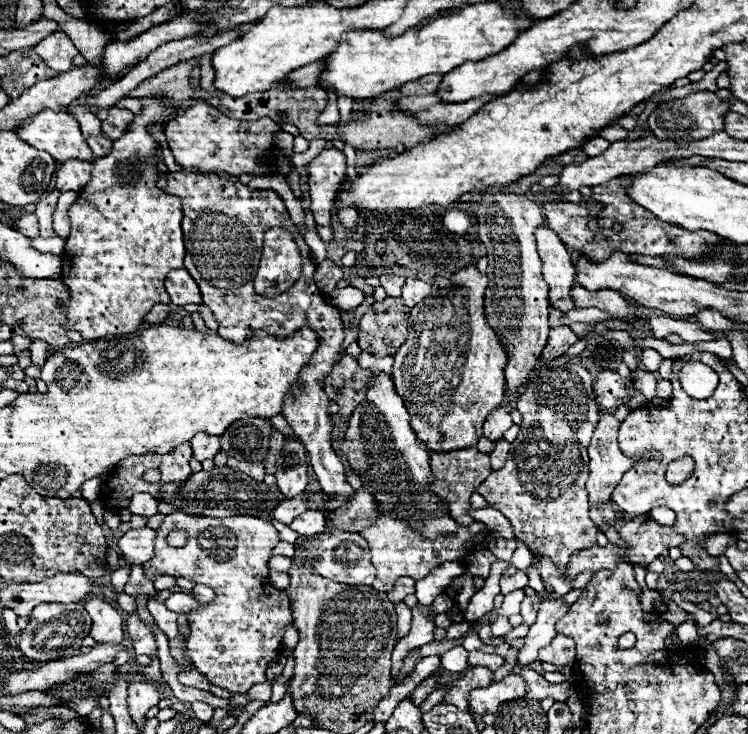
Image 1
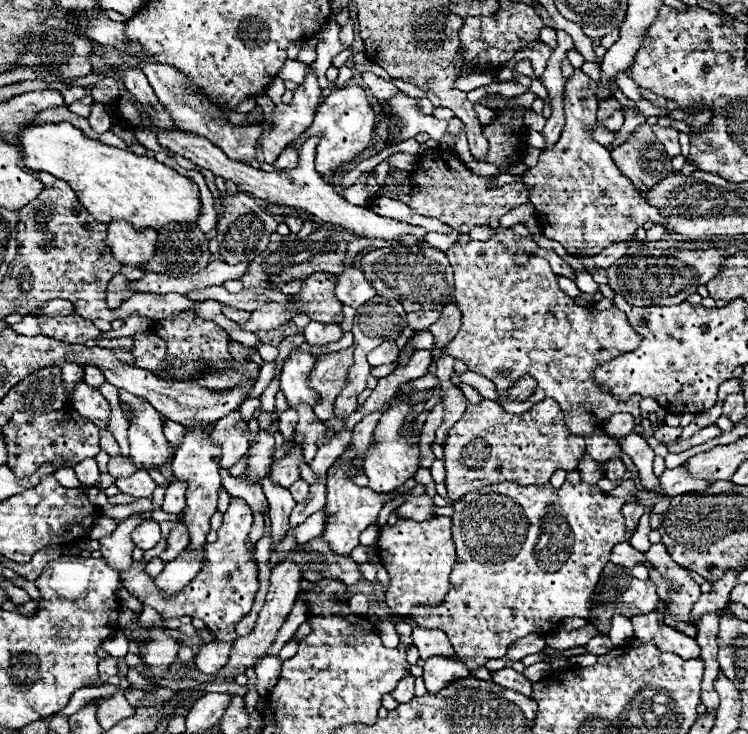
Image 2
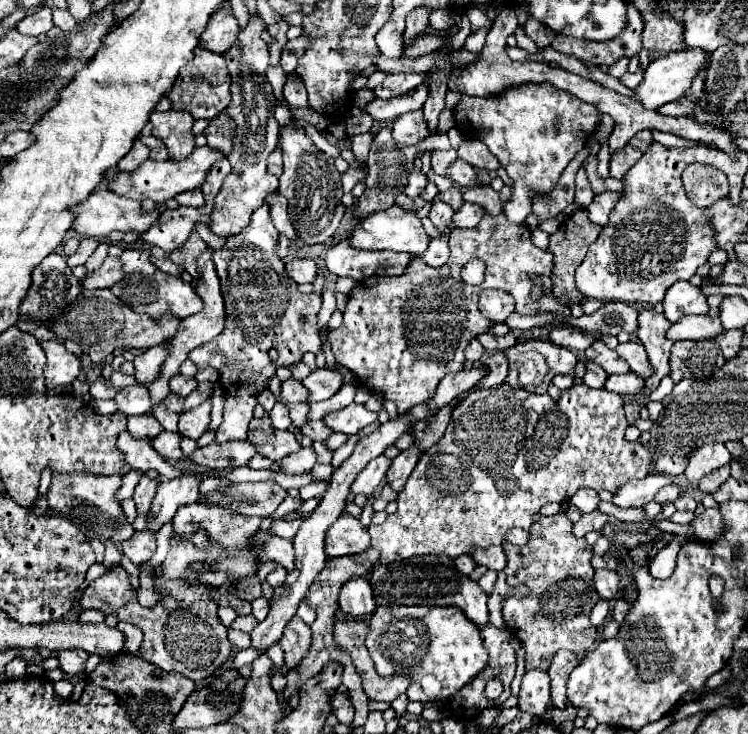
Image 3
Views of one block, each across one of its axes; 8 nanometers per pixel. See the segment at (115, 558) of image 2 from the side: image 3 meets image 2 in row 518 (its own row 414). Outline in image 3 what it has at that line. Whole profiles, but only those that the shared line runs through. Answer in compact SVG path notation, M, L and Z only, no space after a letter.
M142 384L122 388L114 396L114 402L118 404L118 412L126 416L142 416L150 410L150 394Z

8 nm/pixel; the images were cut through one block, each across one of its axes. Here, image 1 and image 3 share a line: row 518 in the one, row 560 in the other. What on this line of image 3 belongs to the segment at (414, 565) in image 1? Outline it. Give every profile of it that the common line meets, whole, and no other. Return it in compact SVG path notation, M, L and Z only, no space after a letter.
M500 384L500 386L494 386L494 388L486 388L486 390L476 390L476 392L470 392L470 396L466 398L466 400L462 400L456 408L454 408L454 412L452 412L452 418L450 418L450 424L448 424L448 428L446 428L446 434L428 450L428 452L424 452L422 456L420 456L420 460L418 460L418 464L416 464L416 468L414 468L414 472L410 474L410 478L408 478L408 482L406 482L406 488L404 488L404 492L400 492L400 496L398 496L398 512L396 514L392 514L392 516L388 516L380 526L370 526L370 536L372 536L372 546L380 552L380 560L374 564L374 568L376 566L380 566L380 564L392 564L392 562L398 562L398 560L406 560L406 558L410 558L410 556L424 556L424 554L436 554L436 556L450 556L450 558L458 558L458 556L462 556L462 554L470 554L470 548L488 548L488 546L492 546L492 544L502 544L504 542L504 534L510 530L510 528L522 528L522 530L528 530L530 526L532 526L532 516L544 506L544 504L548 504L548 502L568 502L574 494L576 494L576 490L578 488L592 488L592 490L596 490L596 492L600 492L600 490L608 490L608 492L616 492L624 482L628 482L628 480L632 480L632 478L644 478L644 476L648 476L650 474L650 468L652 468L652 456L650 456L650 450L646 448L646 446L642 446L640 442L626 442L624 440L624 432L626 432L626 428L628 428L628 420L626 420L626 416L624 416L624 408L622 408L622 396L620 394L614 394L614 392L608 392L608 390L592 390L592 388L588 388L588 386L584 386L584 384L574 384L572 388L568 388L568 392L560 392L560 398L558 400L552 400L548 394L534 394L534 392L528 392L528 390L524 390L524 388L512 388L512 386L508 386L508 384Z

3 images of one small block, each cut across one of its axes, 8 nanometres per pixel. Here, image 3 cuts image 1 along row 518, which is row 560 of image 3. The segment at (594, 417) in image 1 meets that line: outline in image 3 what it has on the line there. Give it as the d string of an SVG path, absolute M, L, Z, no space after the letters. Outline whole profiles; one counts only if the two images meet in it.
M560 512L550 518L540 518L532 524L530 542L526 546L520 548L504 542L504 552L508 556L504 570L508 584L526 584L530 590L526 598L506 598L502 610L506 628L526 650L526 670L548 670L552 656L562 648L574 654L588 652L598 638L598 630L590 622L590 610L600 600L592 588L594 568L590 560L594 554L584 538L572 534L572 522L566 514Z

